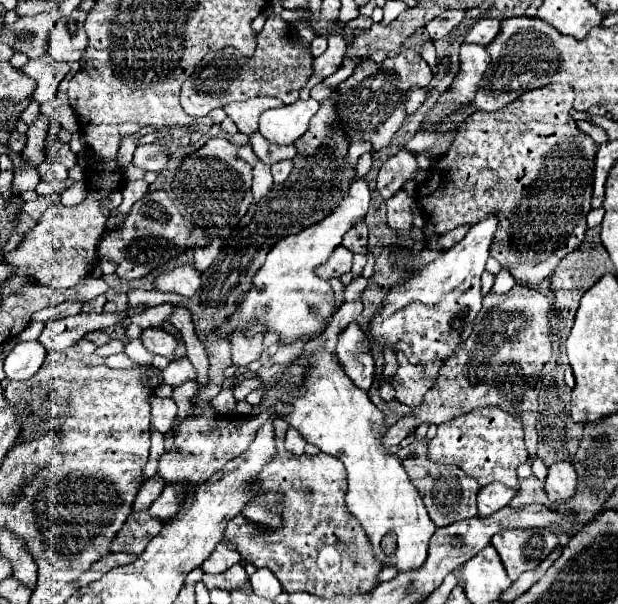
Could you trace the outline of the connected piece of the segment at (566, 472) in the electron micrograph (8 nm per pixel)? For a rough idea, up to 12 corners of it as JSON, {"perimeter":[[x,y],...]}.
{"perimeter":[[570,461],[548,467],[544,483],[552,503],[566,501],[576,489]]}

